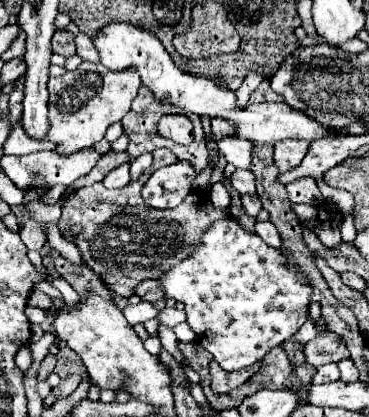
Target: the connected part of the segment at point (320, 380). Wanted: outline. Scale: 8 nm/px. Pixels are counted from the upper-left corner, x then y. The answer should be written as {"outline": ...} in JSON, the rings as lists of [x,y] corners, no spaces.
{"outline":[[[324,364],[318,368],[312,384],[324,384],[324,382],[336,382],[340,380],[340,370],[336,364]]]}

